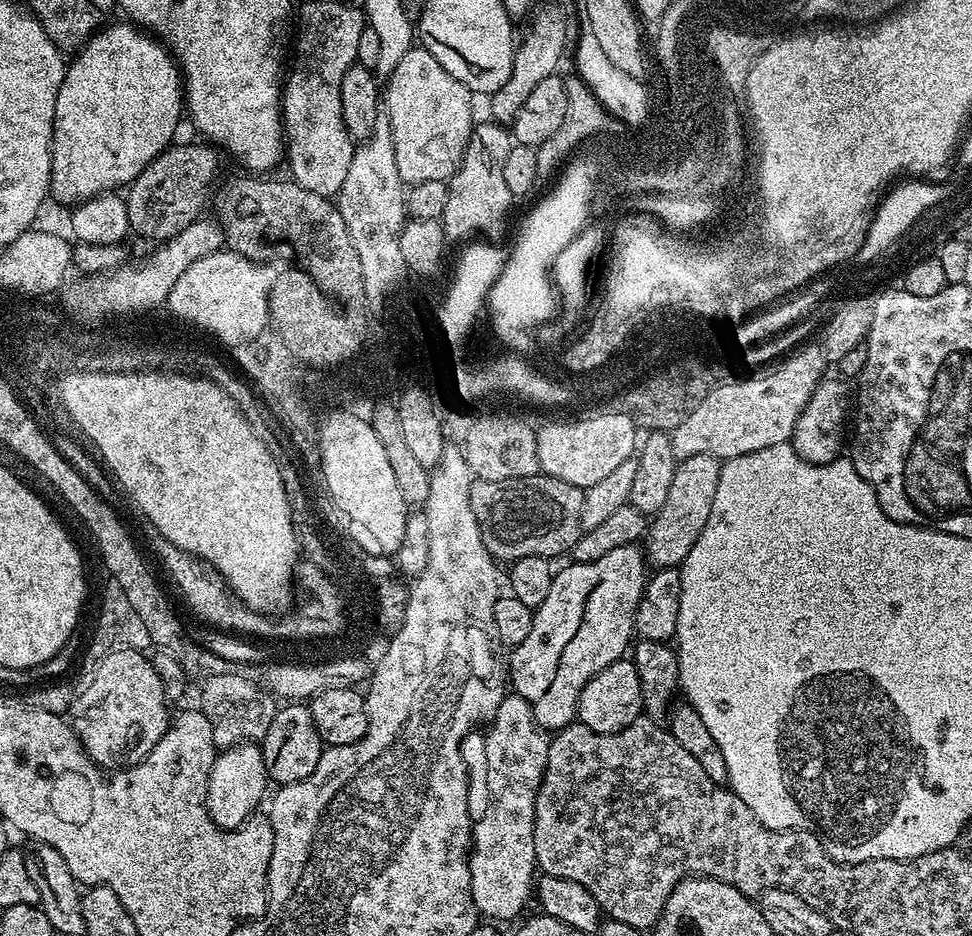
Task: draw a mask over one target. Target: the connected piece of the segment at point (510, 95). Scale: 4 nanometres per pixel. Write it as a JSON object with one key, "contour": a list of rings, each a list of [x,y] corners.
{"contour":[[[537,7],[535,12],[531,15],[530,21],[532,25],[528,28],[528,33],[522,36],[522,41],[516,49],[516,57],[512,63],[512,73],[506,82],[506,86],[502,86],[502,90],[491,93],[488,108],[492,111],[491,119],[501,126],[511,125],[512,121],[516,119],[518,110],[522,106],[522,102],[526,102],[526,98],[530,98],[530,93],[534,91],[534,86],[538,86],[538,82],[542,82],[542,78],[550,78],[557,75],[558,69],[556,67],[560,64],[560,59],[564,56],[564,51],[569,51],[570,40],[568,44],[568,20],[556,8]]]}

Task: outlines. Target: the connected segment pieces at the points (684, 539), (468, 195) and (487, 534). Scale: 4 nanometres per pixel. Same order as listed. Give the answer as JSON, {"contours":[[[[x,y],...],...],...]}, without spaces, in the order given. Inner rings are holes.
{"contours":[[[[694,454],[677,463],[674,483],[669,487],[666,501],[662,509],[653,515],[644,535],[644,554],[647,561],[654,564],[653,567],[677,567],[694,546],[710,516],[710,506],[718,490],[721,463],[714,454]]],[[[463,156],[460,167],[449,177],[447,183],[446,205],[441,224],[449,241],[462,238],[468,240],[477,237],[474,236],[476,234],[496,230],[503,224],[511,204],[514,203],[512,191],[503,173],[505,167],[506,156],[500,156],[500,164],[480,164],[480,168],[476,168],[476,164],[468,168],[468,158]]],[[[537,474],[517,480],[478,480],[470,486],[470,510],[478,518],[478,530],[486,550],[497,562],[523,556],[553,558],[571,553],[582,531],[585,489],[570,486],[562,478]]]]}

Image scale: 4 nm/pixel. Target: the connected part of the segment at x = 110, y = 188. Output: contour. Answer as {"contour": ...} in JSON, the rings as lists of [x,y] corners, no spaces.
{"contour":[[[131,22],[101,27],[88,39],[64,70],[64,81],[54,104],[52,123],[51,199],[67,206],[92,196],[127,189],[154,158],[177,139],[180,112],[185,111],[182,73],[171,51],[157,37]]]}

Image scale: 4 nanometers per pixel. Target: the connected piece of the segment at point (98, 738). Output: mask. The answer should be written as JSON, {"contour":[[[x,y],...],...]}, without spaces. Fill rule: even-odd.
{"contour":[[[118,648],[100,663],[92,681],[72,704],[70,723],[85,754],[98,767],[131,768],[142,762],[154,750],[157,739],[166,734],[170,726],[167,706],[162,678],[158,678],[151,659],[135,648]]]}

